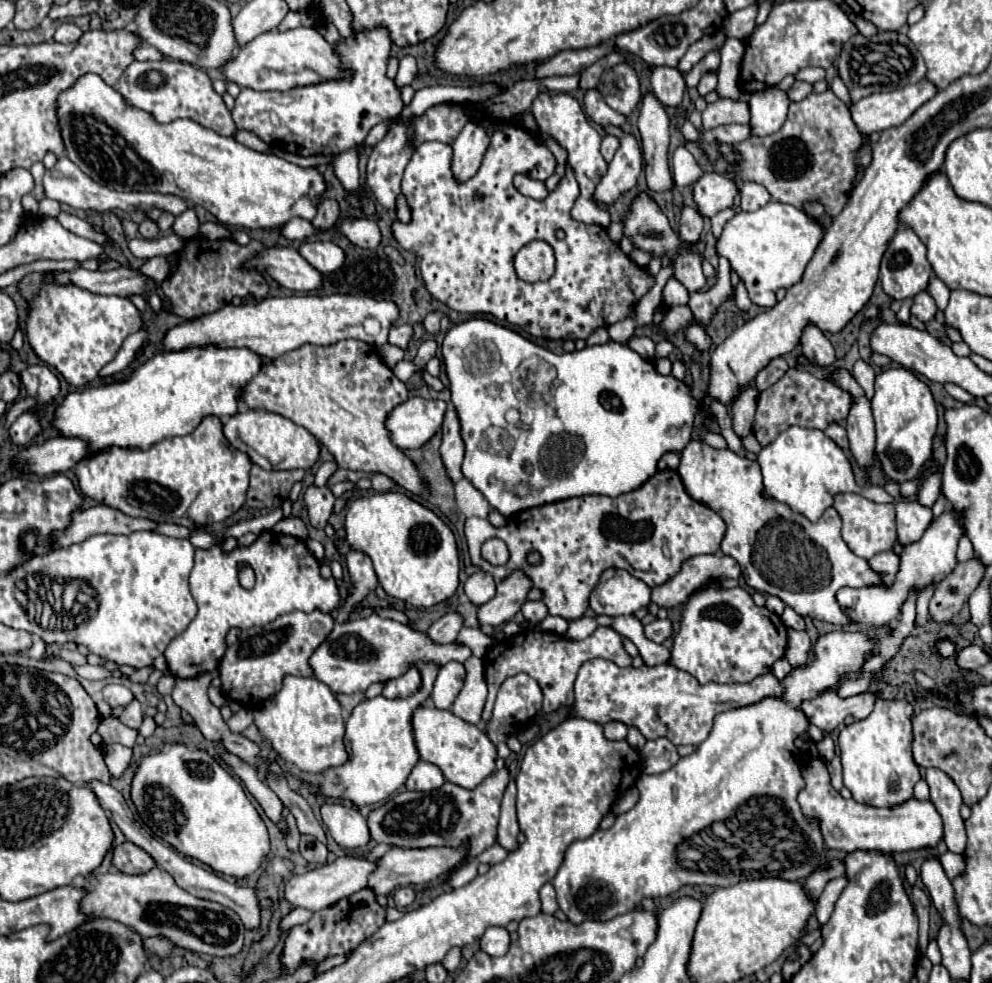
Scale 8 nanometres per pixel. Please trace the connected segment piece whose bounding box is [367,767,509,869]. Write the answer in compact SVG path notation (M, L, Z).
M507 767L491 773L481 785L477 785L475 789L465 789L461 785L449 783L445 781L439 789L435 791L427 791L427 793L417 793L417 791L401 791L397 795L393 795L387 803L383 803L381 807L373 809L367 817L369 823L369 831L371 837L377 843L387 843L399 849L425 849L425 847L445 847L447 843L451 843L451 847L459 849L463 843L467 843L467 853L463 857L463 861L457 865L463 867L467 863L471 863L477 855L481 855L487 847L491 847L497 841L497 819L499 819L499 803L503 797L503 791L509 783L509 771Z

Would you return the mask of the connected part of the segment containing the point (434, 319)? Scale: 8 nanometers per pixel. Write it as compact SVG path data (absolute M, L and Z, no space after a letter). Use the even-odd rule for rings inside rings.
M431 311L431 313L425 317L423 325L425 325L425 329L427 329L429 333L435 335L435 333L439 333L441 329L449 329L451 321L449 321L447 315L443 315L443 313L439 313L439 311Z

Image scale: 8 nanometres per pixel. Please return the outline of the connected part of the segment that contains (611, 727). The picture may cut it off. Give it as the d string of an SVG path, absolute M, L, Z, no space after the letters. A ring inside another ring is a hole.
M609 721L603 725L605 727L605 737L611 739L611 741L619 741L619 739L625 739L627 737L627 725L621 723L621 721Z

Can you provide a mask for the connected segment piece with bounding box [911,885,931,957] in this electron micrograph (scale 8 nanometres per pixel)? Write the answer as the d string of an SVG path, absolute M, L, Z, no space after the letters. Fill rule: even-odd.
M913 885L911 901L913 901L915 913L919 917L919 941L917 941L917 949L919 949L919 957L923 957L925 951L927 951L927 943L929 943L929 907L931 907L931 901L929 901L927 893L921 887L917 887L917 885Z

